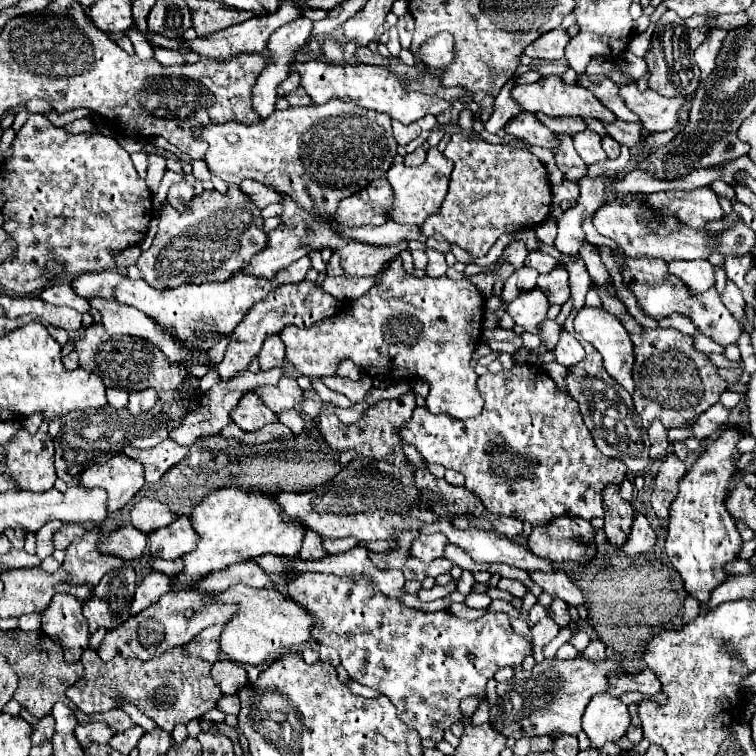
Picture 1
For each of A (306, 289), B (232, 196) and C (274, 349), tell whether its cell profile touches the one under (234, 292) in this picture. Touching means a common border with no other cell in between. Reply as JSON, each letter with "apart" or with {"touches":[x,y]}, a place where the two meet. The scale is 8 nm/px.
{"A":{"touches":[263,300]},"B":{"touches":[184,283]},"C":"apart"}

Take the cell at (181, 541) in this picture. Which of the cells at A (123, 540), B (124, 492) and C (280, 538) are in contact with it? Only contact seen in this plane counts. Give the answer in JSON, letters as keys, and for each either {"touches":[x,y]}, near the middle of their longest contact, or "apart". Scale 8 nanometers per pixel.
{"A":{"touches":[146,544]},"B":"apart","C":{"touches":[195,533]}}

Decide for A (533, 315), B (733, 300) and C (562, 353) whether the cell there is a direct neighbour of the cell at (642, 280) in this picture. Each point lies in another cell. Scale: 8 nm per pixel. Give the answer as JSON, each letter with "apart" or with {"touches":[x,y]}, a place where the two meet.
{"A":"apart","B":{"touches":[730,311]},"C":"apart"}

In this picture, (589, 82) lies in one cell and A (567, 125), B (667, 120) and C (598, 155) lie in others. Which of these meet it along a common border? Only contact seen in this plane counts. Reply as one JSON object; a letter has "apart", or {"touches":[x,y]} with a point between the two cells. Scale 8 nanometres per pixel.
{"A":"apart","B":{"touches":[629,107]},"C":"apart"}

